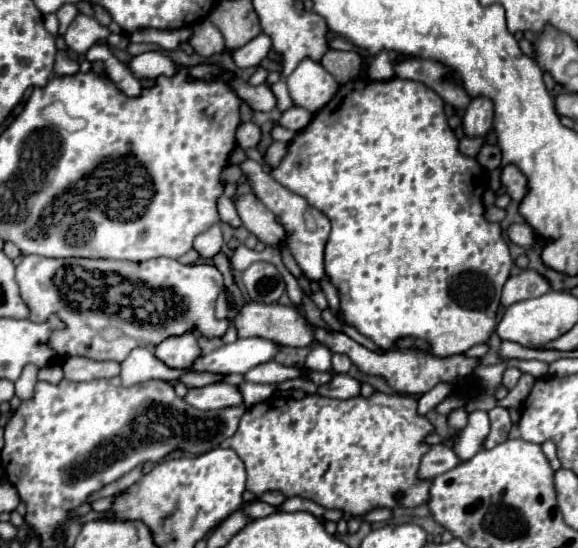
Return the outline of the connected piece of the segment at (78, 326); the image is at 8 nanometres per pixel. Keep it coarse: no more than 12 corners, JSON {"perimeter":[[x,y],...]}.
{"perimeter":[[24,256],[58,360],[222,338],[212,264]]}

